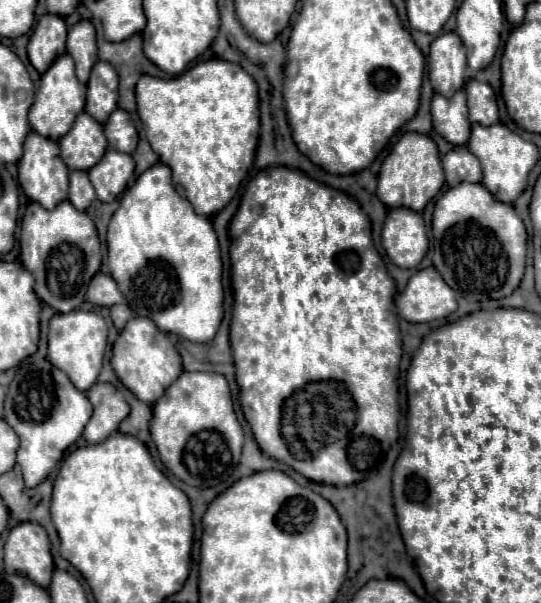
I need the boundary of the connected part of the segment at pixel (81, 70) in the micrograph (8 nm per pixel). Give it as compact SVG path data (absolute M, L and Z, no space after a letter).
M79 21L69 29L67 37L67 53L75 59L77 79L87 83L89 71L97 61L97 45L95 45L95 27L91 21Z

